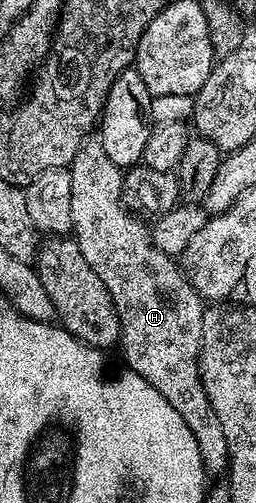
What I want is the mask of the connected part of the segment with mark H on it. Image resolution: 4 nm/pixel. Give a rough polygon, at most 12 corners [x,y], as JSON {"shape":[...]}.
{"shape":[[89,136],[70,216],[123,361],[186,420],[209,475],[228,441],[200,379],[205,299],[124,204]]}

